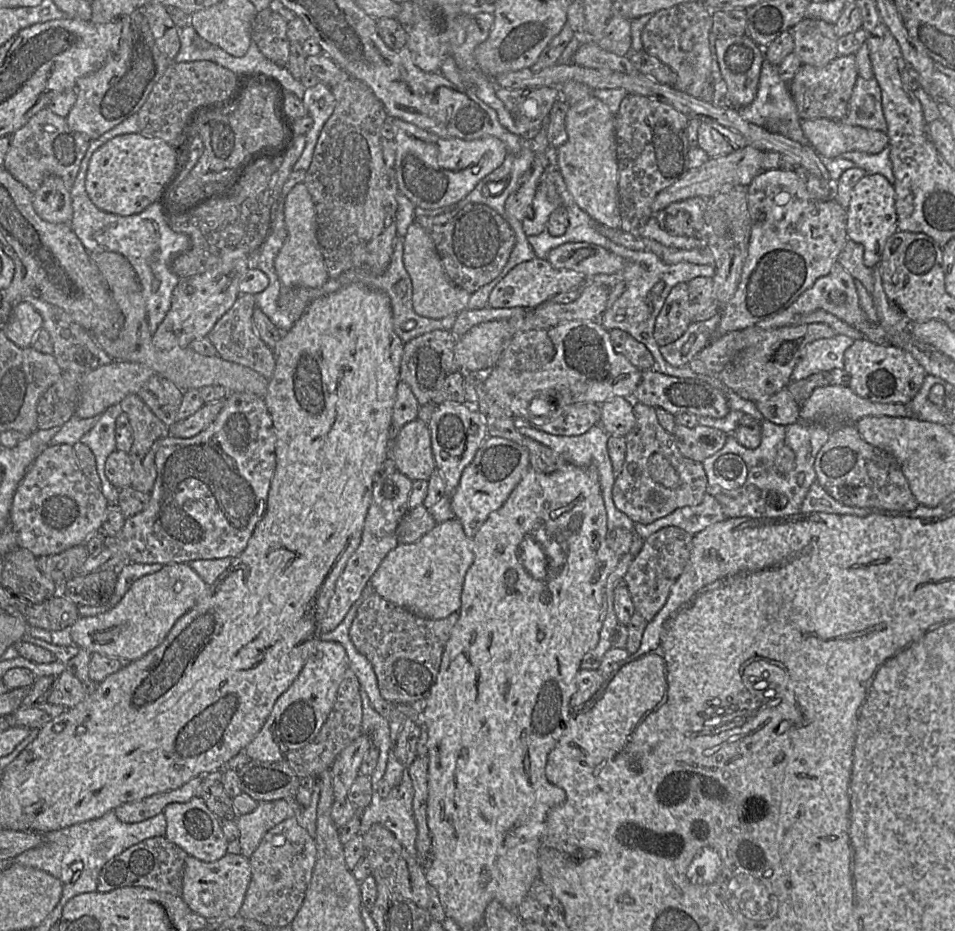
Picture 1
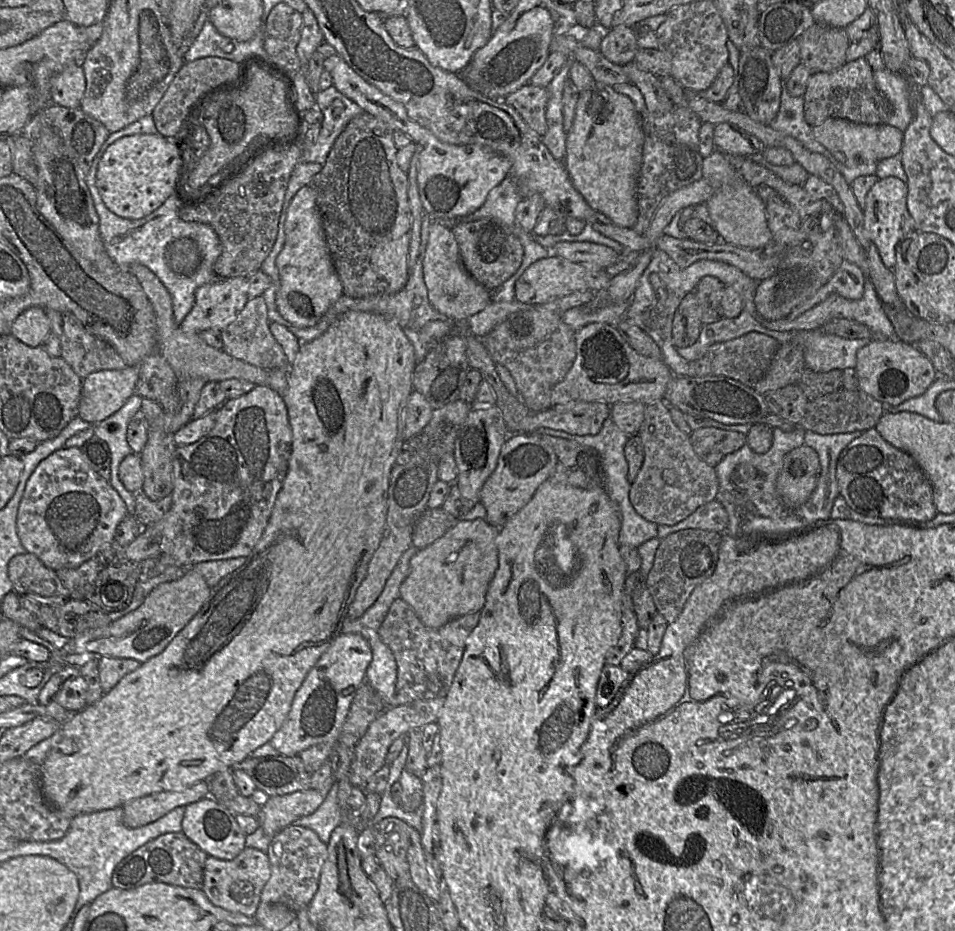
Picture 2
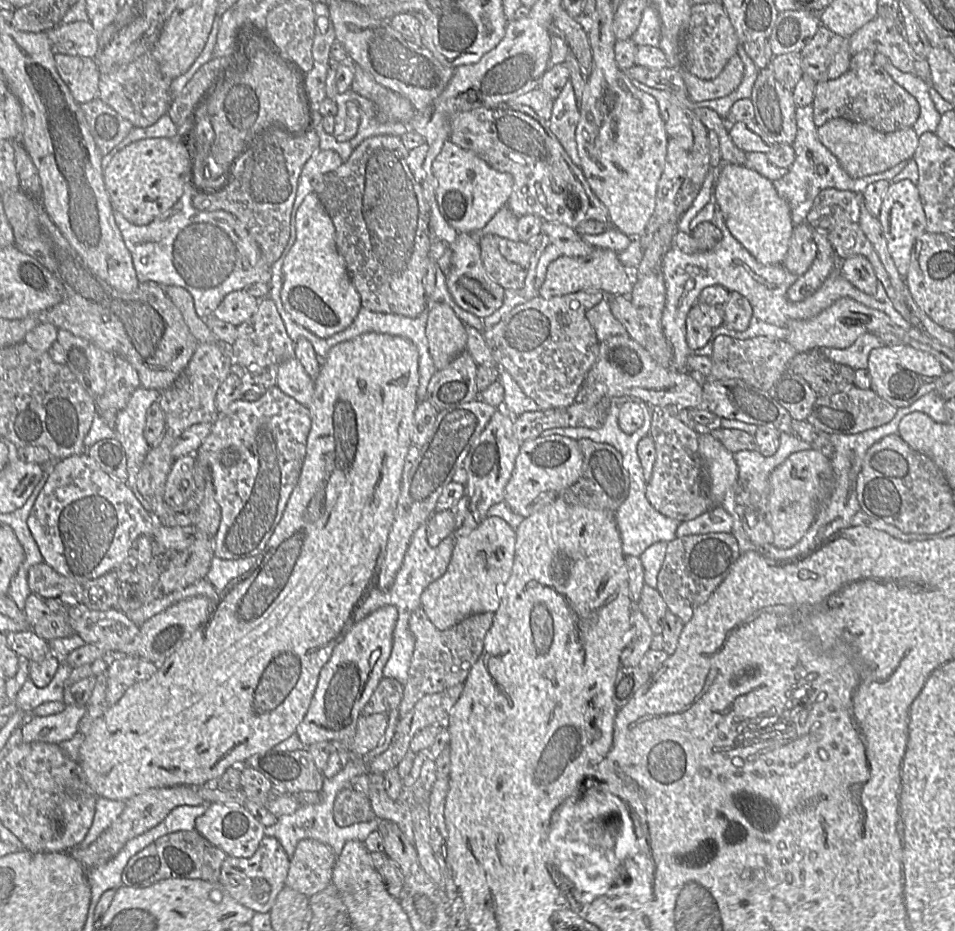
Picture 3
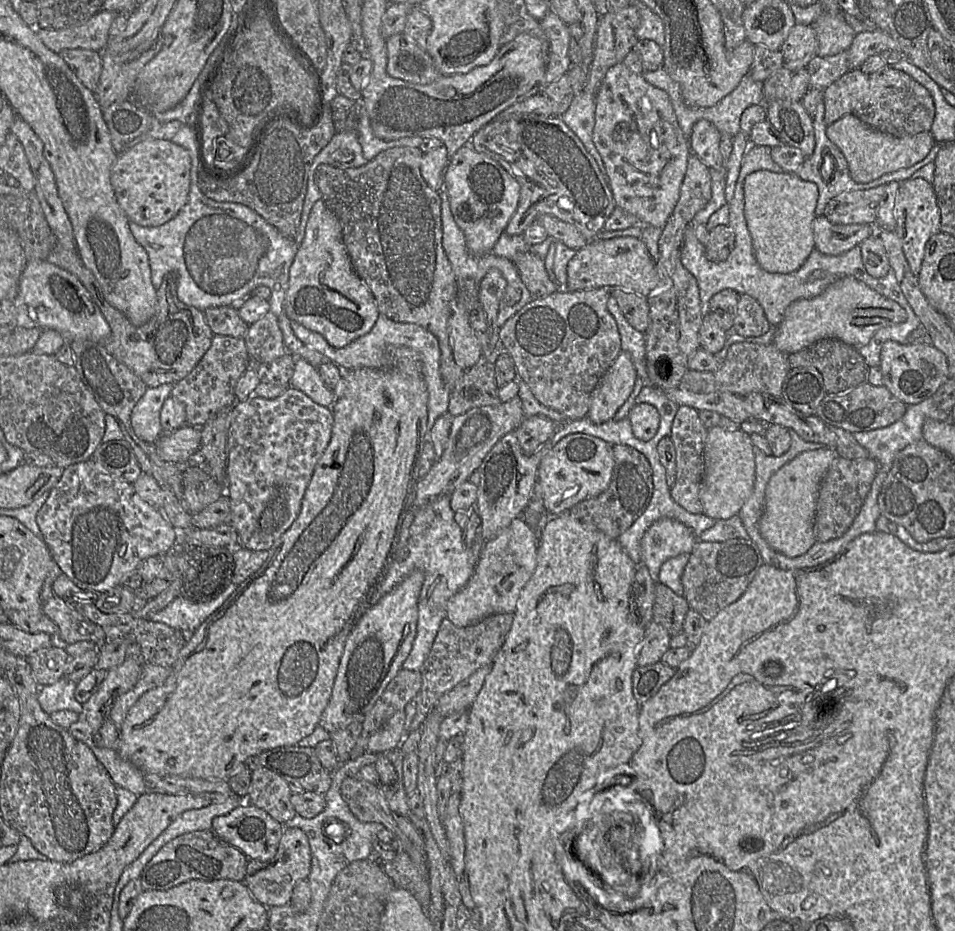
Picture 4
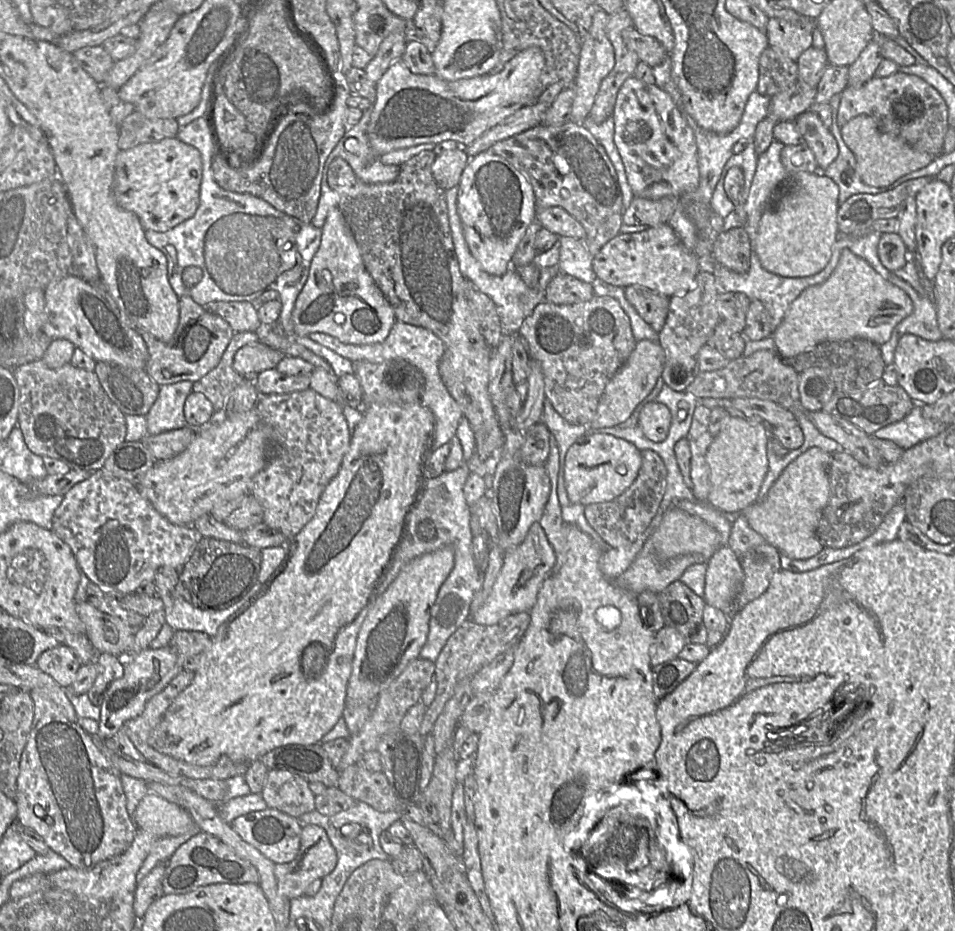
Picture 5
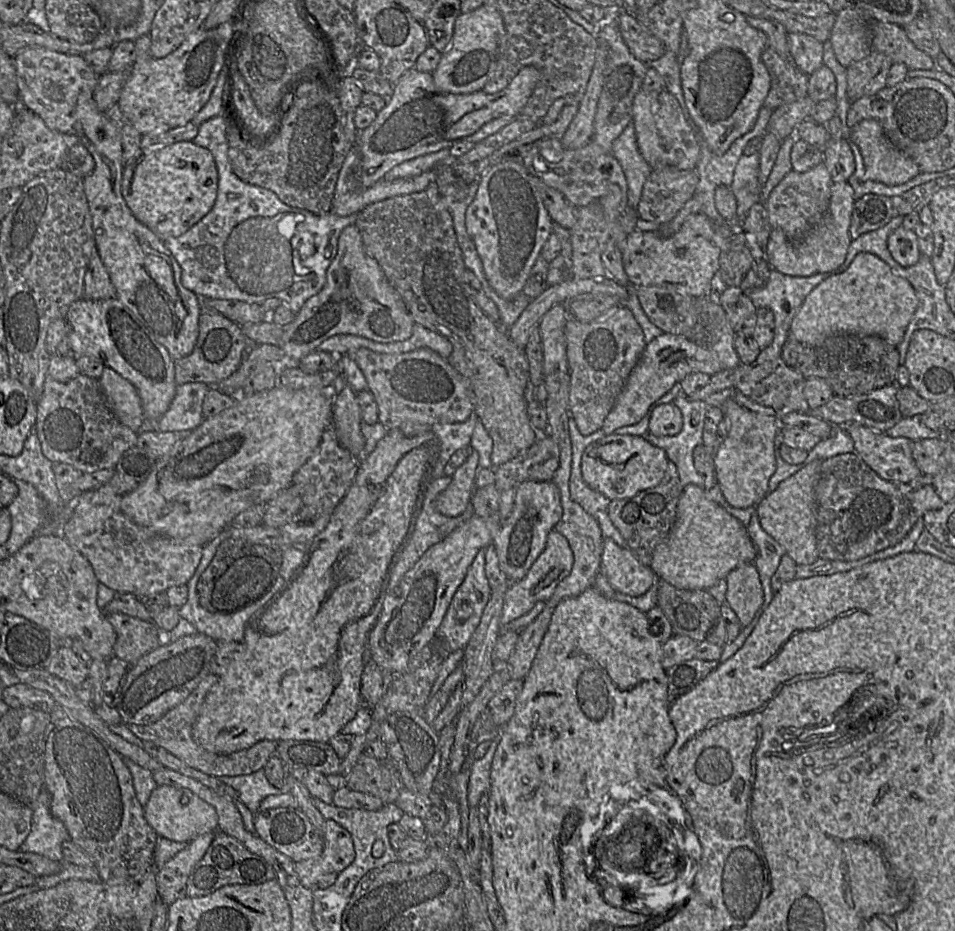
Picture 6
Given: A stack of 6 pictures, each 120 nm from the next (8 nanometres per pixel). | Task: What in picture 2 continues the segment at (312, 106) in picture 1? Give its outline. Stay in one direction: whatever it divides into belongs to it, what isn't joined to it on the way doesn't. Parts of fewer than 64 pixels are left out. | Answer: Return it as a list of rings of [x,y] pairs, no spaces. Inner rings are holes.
[[[333,86],[315,93],[315,100],[316,107],[323,114],[323,121],[319,136],[310,149],[303,150],[301,162],[324,164],[336,138],[347,123],[365,112]]]

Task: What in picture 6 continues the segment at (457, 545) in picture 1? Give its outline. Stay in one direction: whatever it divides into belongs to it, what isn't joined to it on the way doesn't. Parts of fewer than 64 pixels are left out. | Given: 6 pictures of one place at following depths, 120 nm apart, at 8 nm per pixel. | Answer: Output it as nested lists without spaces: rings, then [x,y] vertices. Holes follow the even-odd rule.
[[[555,530],[550,531],[544,550],[526,576],[519,581],[511,582],[503,595],[503,609],[500,618],[502,628],[512,620],[527,614],[538,602],[549,601],[558,584],[570,574],[573,562],[573,553],[567,539]]]

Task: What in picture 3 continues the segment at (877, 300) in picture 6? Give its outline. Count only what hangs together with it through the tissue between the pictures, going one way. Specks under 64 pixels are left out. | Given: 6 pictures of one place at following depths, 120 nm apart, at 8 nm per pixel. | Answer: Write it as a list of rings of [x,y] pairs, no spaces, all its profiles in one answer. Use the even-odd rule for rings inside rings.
[[[841,298],[834,302],[831,306],[823,310],[817,316],[806,320],[794,320],[787,325],[789,330],[786,341],[796,349],[797,352],[805,352],[819,348],[848,348],[851,346],[859,336],[870,332],[890,332],[891,327],[895,325],[889,316],[879,310],[869,308],[851,298]]]

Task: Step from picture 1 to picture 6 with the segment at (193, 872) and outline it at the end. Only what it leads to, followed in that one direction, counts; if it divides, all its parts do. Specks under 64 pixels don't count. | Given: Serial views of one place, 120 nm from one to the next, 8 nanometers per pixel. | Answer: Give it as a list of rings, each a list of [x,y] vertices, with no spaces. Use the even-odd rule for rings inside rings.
[[[326,820],[322,831],[324,849],[317,858],[294,862],[301,884],[314,888],[318,878],[328,873],[340,873],[355,859],[350,832],[333,820]]]

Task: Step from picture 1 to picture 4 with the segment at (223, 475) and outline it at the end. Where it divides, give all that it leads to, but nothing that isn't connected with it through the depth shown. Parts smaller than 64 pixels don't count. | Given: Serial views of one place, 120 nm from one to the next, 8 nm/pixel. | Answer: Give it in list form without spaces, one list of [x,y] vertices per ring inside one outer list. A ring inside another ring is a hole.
[[[289,387],[272,399],[251,396],[231,408],[226,464],[226,496],[230,502],[232,526],[241,546],[252,551],[269,550],[298,517],[315,466],[327,448],[333,427],[331,407],[315,403],[302,391]]]

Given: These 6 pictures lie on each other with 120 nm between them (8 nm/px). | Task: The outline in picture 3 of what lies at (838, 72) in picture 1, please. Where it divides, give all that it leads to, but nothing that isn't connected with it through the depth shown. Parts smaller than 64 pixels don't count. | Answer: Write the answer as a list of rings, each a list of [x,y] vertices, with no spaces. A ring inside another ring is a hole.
[[[876,64],[857,70],[849,68],[836,79],[817,82],[811,105],[817,127],[841,117],[885,133],[912,128],[920,114],[916,98],[896,83],[883,66]]]

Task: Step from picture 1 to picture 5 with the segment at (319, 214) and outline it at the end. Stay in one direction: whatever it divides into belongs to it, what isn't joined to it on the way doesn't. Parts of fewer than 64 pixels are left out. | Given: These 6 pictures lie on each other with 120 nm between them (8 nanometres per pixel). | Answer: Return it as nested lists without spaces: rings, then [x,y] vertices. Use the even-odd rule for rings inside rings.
[[[433,151],[420,152],[402,164],[396,180],[389,183],[363,182],[343,158],[334,159],[326,169],[325,176],[330,188],[339,195],[337,208],[354,235],[364,265],[390,303],[396,319],[425,328],[444,343],[445,351],[439,363],[441,379],[476,433],[477,452],[486,464],[486,475],[492,475],[505,444],[505,435],[488,391],[492,348],[482,335],[475,311],[465,296],[464,276],[455,253],[445,190],[437,185],[432,174],[436,157]]]

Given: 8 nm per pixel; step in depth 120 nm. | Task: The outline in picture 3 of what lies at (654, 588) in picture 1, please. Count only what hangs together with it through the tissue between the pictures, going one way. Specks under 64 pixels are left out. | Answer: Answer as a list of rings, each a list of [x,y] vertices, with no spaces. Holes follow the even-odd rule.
[[[731,533],[687,535],[668,542],[656,585],[668,611],[687,623],[694,610],[704,604],[724,581],[742,552]]]

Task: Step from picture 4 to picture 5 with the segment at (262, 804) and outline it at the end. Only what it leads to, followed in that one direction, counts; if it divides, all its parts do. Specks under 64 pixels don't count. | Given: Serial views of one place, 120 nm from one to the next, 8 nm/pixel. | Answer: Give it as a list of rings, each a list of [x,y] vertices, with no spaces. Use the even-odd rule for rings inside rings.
[[[271,769],[260,793],[269,808],[294,818],[315,810],[316,795],[304,778],[282,769]]]

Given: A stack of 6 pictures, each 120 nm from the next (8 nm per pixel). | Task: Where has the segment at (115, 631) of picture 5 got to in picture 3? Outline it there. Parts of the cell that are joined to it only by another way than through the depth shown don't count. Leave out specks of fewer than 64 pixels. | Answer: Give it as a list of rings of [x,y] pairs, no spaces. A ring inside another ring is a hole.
[[[30,594],[22,610],[29,629],[47,641],[74,635],[67,619],[51,610],[46,600],[39,596]]]

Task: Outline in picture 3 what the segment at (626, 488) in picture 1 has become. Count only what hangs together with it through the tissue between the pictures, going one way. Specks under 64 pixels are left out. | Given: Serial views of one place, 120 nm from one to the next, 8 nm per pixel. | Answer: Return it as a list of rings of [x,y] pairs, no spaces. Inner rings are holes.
[[[653,407],[648,436],[652,438],[656,459],[652,476],[646,487],[646,498],[661,514],[686,522],[711,508],[706,482],[704,460],[699,449],[700,434],[679,418],[678,407]]]

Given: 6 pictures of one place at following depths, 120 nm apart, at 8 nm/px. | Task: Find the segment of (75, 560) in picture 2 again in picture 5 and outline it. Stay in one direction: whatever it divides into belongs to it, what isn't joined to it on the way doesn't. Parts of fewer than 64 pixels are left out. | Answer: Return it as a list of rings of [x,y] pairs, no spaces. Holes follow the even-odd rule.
[[[101,470],[92,472],[87,479],[77,483],[63,495],[61,504],[57,507],[53,514],[51,531],[53,531],[71,548],[83,579],[92,582],[102,591],[118,591],[121,594],[136,593],[142,584],[152,582],[155,573],[161,568],[171,567],[180,569],[183,564],[190,558],[195,547],[197,546],[199,539],[202,538],[202,536],[200,536],[198,532],[192,527],[173,524],[165,517],[160,515],[153,508],[150,502],[138,491],[136,486],[133,486],[126,481],[119,481],[117,479],[107,477],[101,473]]]

